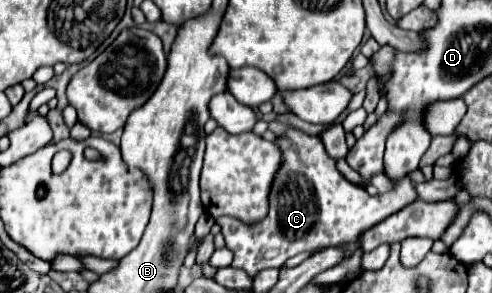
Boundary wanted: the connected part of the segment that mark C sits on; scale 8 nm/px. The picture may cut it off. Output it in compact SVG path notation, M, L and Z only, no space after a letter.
M289 128L285 136L279 136L275 140L275 144L283 152L283 164L277 170L277 176L273 178L273 188L269 192L269 212L265 220L259 220L257 224L245 224L241 220L235 220L233 216L217 218L217 224L221 226L221 232L225 236L225 244L235 252L235 268L245 270L247 274L257 274L265 268L281 268L283 262L287 262L287 258L303 250L337 246L341 242L357 242L363 230L379 224L387 216L395 214L419 198L415 192L415 182L407 176L401 178L389 192L369 196L363 188L357 188L339 174L335 160L327 156L319 136L309 136L297 128Z

